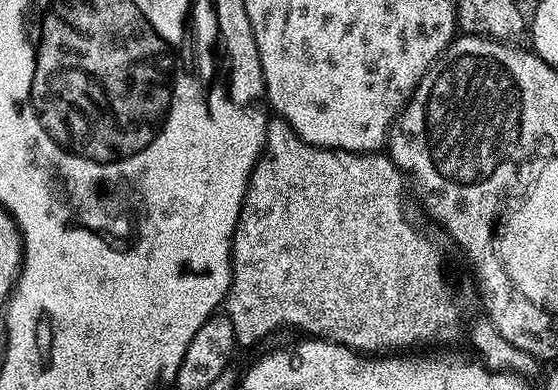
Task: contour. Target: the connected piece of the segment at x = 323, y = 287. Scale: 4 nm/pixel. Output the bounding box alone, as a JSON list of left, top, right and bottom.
[225,116,451,352]

